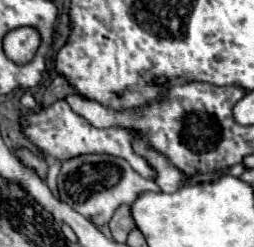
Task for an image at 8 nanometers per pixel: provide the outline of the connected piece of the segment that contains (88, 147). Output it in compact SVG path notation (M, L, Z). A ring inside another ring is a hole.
M56 101L54 105L40 109L36 113L32 113L32 111L24 113L22 115L22 131L42 153L46 153L58 161L68 161L70 157L78 157L78 155L86 155L86 153L108 153L108 155L126 159L134 167L134 171L138 171L142 177L150 177L150 179L156 177L154 169L146 163L146 159L142 159L140 155L136 155L132 151L130 131L126 131L122 127L96 129L90 123L86 123L80 115L76 115L68 107L66 101Z

